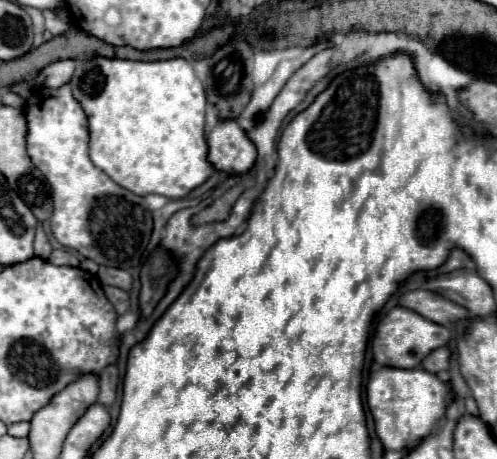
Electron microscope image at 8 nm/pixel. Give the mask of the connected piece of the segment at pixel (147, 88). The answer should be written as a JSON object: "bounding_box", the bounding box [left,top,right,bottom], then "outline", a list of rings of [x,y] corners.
{"bounding_box":[70,57,212,199],"outline":[[[108,57],[80,61],[70,85],[74,99],[80,103],[90,123],[92,163],[120,187],[140,197],[156,193],[168,199],[182,199],[192,189],[200,187],[212,173],[212,165],[206,159],[206,95],[201,81],[201,76],[208,74],[208,71],[208,57],[198,61],[133,61]]]}

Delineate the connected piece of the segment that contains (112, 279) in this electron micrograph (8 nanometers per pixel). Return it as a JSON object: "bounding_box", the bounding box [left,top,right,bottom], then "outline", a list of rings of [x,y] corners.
{"bounding_box":[98,267,132,291],"outline":[[[100,267],[98,279],[102,281],[102,285],[114,285],[114,287],[124,289],[124,291],[130,291],[132,289],[132,275],[128,271],[124,271],[124,269]]]}

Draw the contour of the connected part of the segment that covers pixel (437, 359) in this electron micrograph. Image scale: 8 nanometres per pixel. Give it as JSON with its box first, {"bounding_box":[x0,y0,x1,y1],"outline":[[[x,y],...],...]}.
{"bounding_box":[422,347,450,373],"outline":[[[448,347],[436,349],[434,353],[430,353],[430,357],[426,357],[426,361],[422,361],[422,367],[430,373],[448,371],[448,367],[450,367],[450,349]]]}

